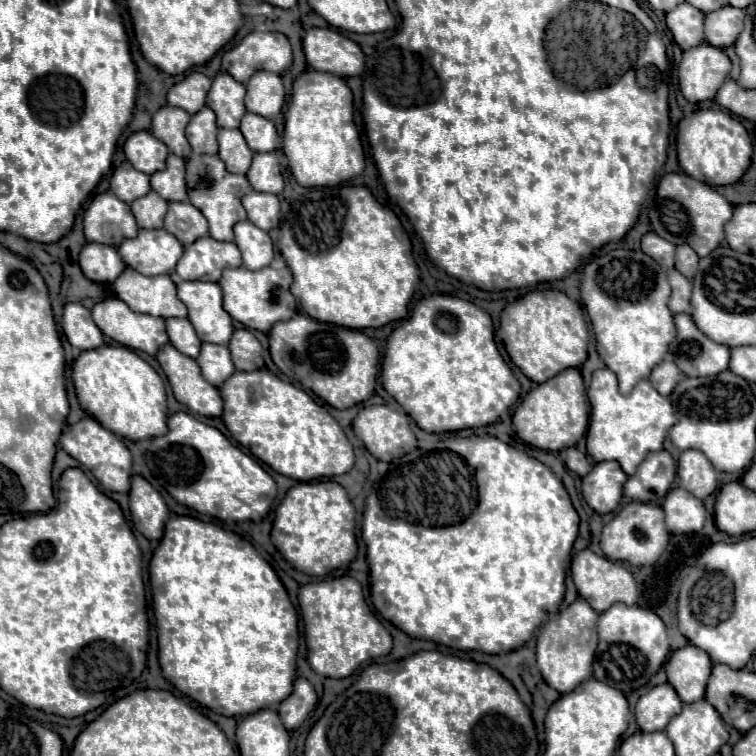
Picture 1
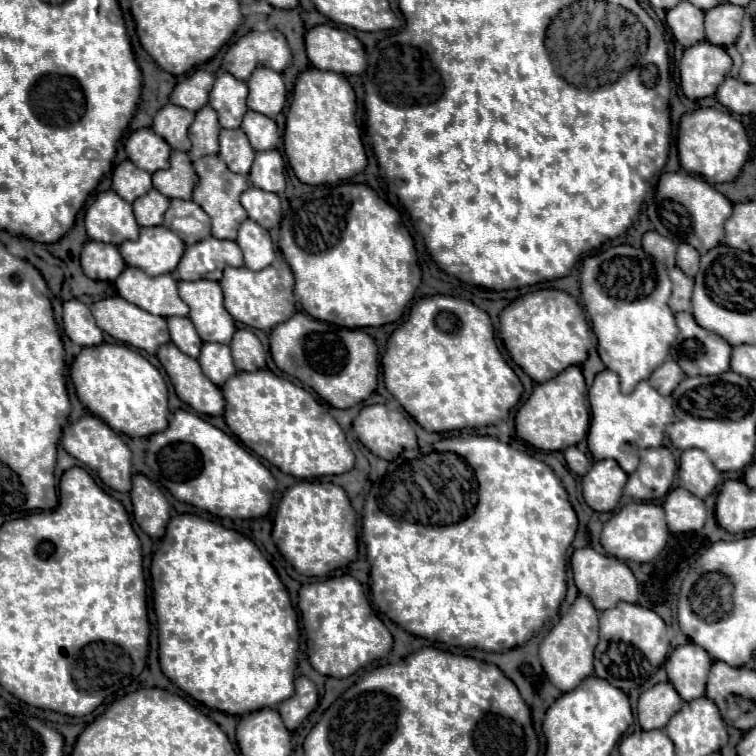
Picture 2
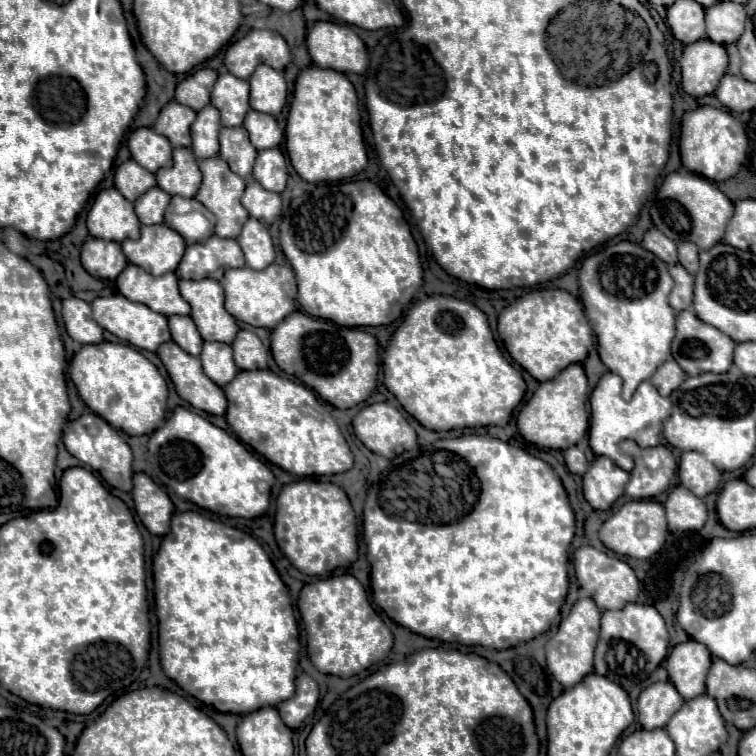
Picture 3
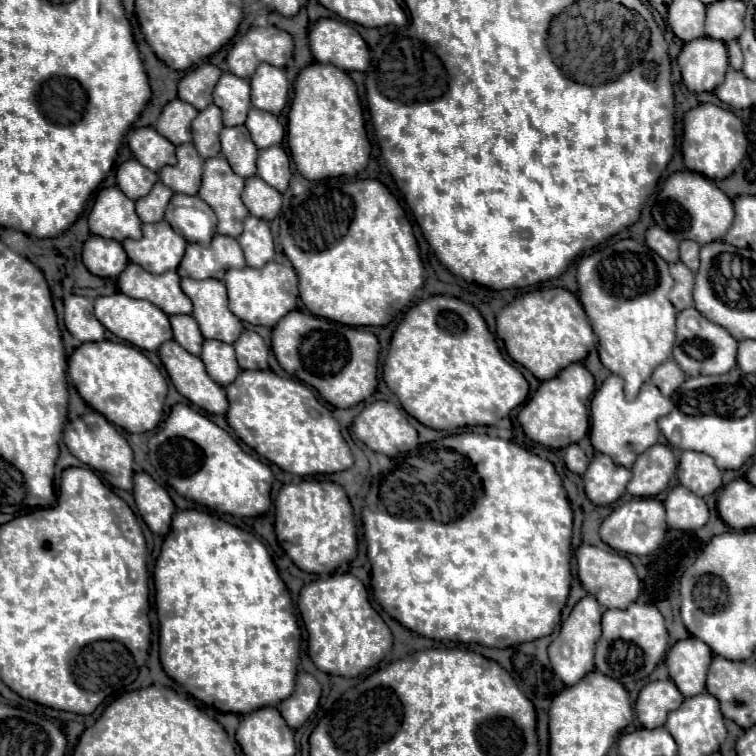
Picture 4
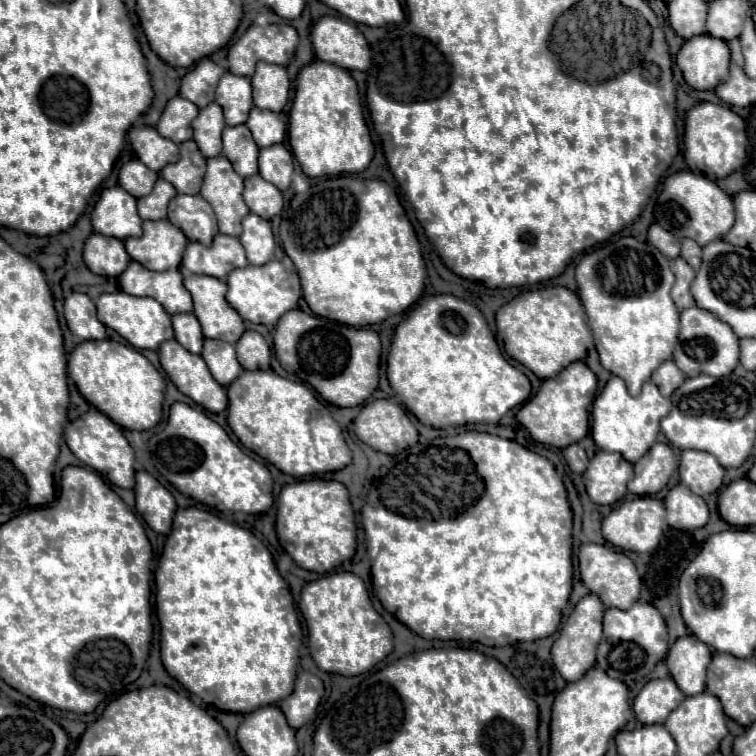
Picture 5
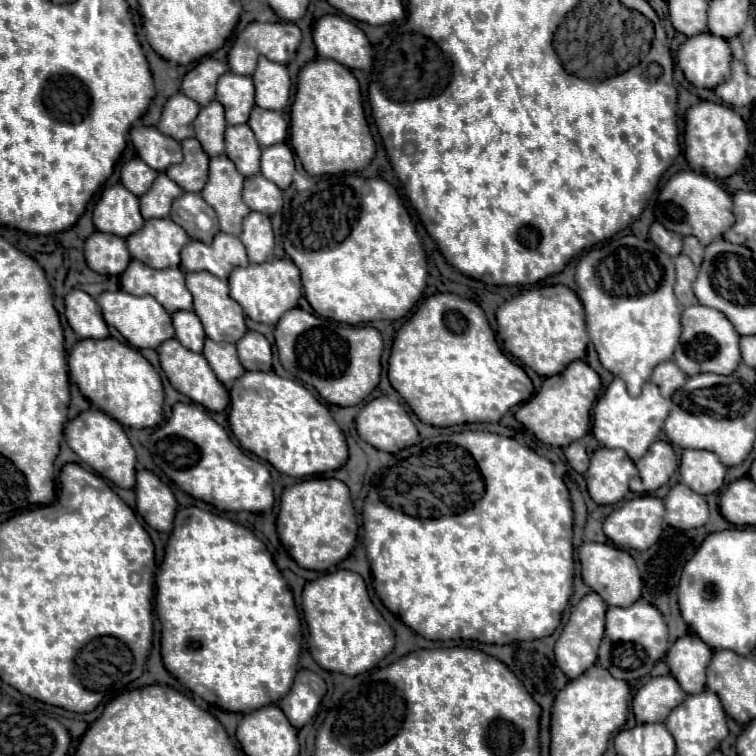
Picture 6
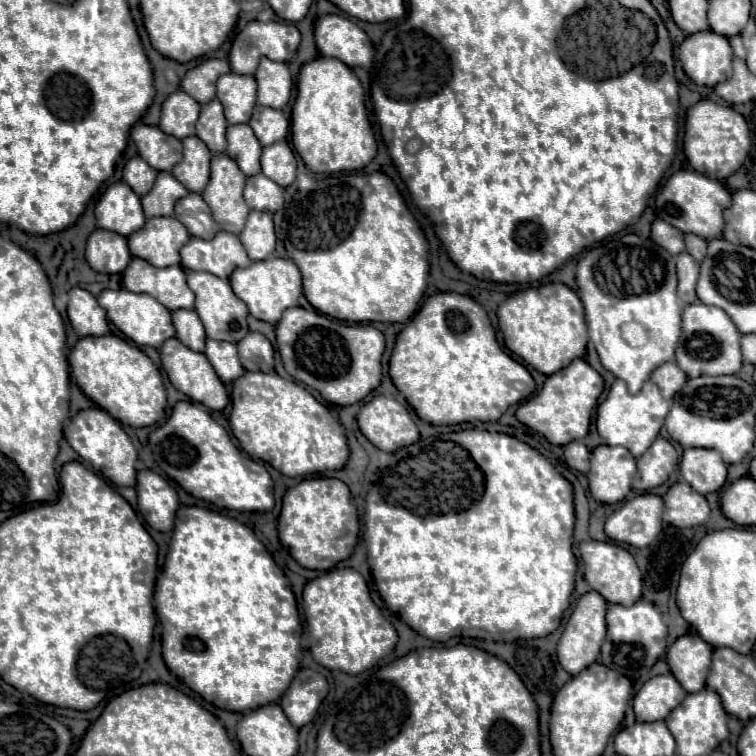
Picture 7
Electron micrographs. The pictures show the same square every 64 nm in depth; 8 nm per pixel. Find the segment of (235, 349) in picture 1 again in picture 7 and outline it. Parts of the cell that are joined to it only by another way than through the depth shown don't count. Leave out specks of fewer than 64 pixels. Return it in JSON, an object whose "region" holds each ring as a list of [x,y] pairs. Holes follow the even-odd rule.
{"region":[[[248,332],[238,344],[238,358],[246,370],[274,372],[274,348],[260,332]]]}

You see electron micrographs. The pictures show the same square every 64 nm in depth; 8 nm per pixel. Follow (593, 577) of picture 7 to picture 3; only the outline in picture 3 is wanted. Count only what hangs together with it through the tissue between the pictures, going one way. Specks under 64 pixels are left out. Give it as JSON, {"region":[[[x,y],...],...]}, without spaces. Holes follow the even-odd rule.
{"region":[[[582,546],[578,550],[574,550],[574,570],[576,570],[576,580],[580,584],[582,590],[586,590],[590,594],[590,598],[596,602],[596,606],[600,610],[612,610],[612,608],[622,608],[628,602],[636,602],[638,598],[638,578],[634,574],[634,570],[624,562],[618,560],[614,556],[608,556],[592,546]]]}

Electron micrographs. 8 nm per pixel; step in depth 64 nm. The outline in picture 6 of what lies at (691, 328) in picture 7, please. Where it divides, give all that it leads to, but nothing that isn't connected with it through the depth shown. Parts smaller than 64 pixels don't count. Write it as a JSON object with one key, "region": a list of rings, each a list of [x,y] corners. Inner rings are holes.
{"region":[[[688,306],[682,312],[682,336],[680,346],[674,352],[674,362],[680,364],[680,370],[688,376],[696,376],[700,372],[712,372],[730,376],[736,372],[740,364],[740,348],[738,348],[738,332],[732,328],[730,320],[716,312],[714,308],[706,306]]]}

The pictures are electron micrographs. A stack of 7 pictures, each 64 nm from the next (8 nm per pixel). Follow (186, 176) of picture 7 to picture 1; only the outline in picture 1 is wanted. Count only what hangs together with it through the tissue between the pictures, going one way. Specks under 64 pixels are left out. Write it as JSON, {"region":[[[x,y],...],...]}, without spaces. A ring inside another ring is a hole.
{"region":[[[170,154],[166,160],[166,168],[150,176],[150,186],[166,202],[186,202],[188,196],[184,188],[184,160]]]}

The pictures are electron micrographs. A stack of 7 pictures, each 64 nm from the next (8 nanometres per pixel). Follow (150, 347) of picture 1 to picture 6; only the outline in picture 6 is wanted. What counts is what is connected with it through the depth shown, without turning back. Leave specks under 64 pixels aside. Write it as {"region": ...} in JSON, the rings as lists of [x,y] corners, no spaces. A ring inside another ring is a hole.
{"region":[[[124,290],[102,292],[98,296],[98,306],[102,310],[104,322],[114,326],[134,348],[158,348],[164,340],[174,338],[174,326],[170,314],[152,296],[134,296]]]}

